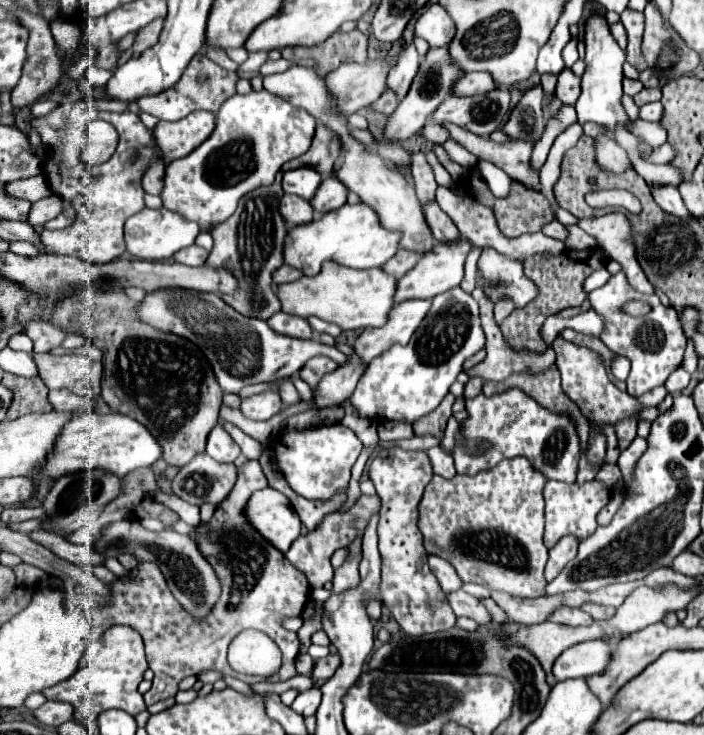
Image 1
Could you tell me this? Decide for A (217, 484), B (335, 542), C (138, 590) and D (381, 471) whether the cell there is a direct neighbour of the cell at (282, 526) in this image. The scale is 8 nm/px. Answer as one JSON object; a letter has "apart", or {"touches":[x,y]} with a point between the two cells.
{"A":"apart","B":{"touches":[292,543]},"C":{"touches":[254,524]},"D":"apart"}

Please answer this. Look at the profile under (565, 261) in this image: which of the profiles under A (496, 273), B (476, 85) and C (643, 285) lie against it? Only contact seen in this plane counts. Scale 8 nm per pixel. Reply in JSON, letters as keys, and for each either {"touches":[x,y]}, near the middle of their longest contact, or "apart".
{"A":{"touches":[530,282]},"B":"apart","C":{"touches":[603,250]}}

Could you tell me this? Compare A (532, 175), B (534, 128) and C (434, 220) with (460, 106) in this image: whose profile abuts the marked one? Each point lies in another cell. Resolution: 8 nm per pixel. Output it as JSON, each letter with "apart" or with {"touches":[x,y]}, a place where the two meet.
{"A":{"touches":[466,129]},"B":{"touches":[507,120]},"C":"apart"}

